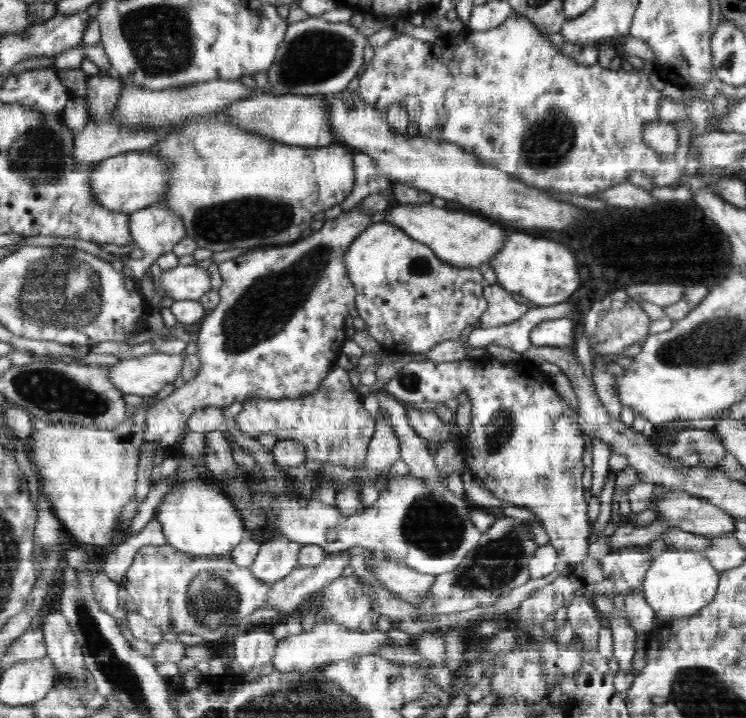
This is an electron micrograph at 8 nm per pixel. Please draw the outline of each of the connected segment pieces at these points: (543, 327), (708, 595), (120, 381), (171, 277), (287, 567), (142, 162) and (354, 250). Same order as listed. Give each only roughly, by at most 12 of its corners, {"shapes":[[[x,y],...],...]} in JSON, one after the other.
{"shapes":[[[554,318],[530,332],[534,346],[567,347],[578,335],[572,319]],[[698,550],[653,560],[642,595],[666,625],[716,596],[720,573]],[[194,342],[177,355],[120,359],[108,377],[125,394],[155,396],[178,380]],[[205,265],[162,271],[166,296],[196,300],[212,290]],[[272,529],[249,570],[272,585],[299,567],[300,543]],[[146,151],[90,170],[96,203],[132,214],[158,205],[171,166]],[[392,223],[344,265],[364,331],[397,358],[458,340],[488,308],[479,268]]]}

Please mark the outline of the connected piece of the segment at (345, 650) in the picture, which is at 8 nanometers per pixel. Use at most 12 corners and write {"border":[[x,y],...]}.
{"border":[[324,620],[276,644],[278,674],[379,654],[386,633]]}

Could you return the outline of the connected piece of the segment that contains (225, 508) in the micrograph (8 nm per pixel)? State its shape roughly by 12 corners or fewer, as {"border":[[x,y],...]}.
{"border":[[204,477],[158,508],[167,546],[229,555],[248,536],[235,504]]}

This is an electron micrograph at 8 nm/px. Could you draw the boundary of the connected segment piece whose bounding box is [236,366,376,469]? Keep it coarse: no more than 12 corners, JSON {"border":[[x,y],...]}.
{"border":[[342,367],[301,397],[243,401],[236,427],[347,469],[376,421]]}

